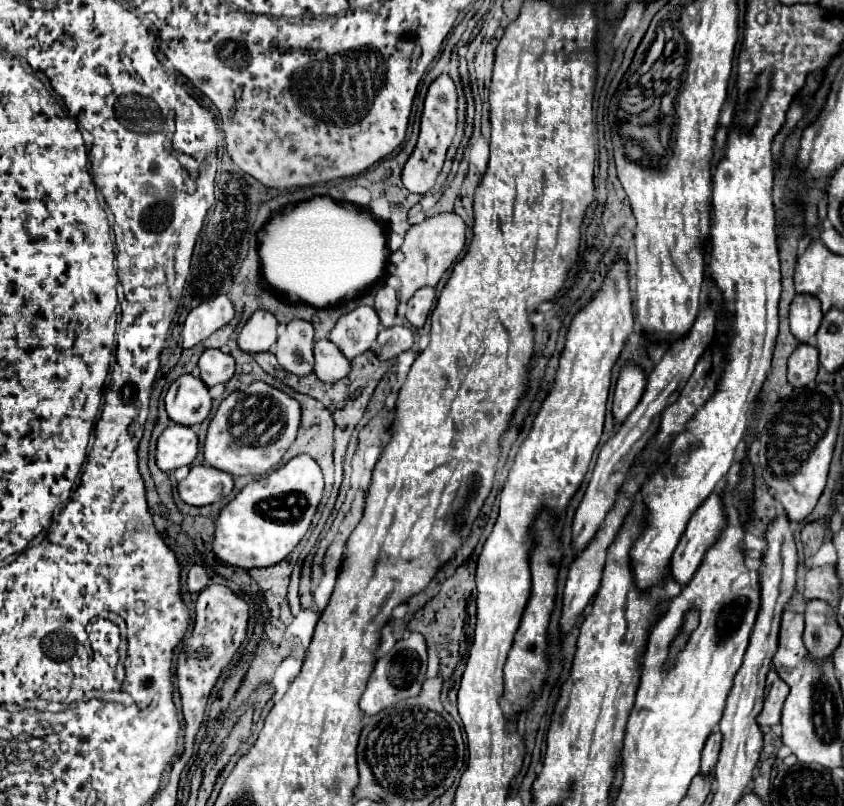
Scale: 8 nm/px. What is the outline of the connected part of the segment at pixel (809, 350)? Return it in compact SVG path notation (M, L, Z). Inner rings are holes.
M799 344L789 356L787 380L791 386L807 386L815 380L819 368L819 352L811 344Z

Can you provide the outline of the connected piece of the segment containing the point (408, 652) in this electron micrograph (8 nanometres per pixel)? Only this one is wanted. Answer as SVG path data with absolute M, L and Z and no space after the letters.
M411 632L409 636L401 638L387 656L383 656L381 660L377 660L379 664L375 664L375 670L369 678L367 690L361 696L361 708L367 716L377 714L379 710L393 706L401 700L407 700L411 696L417 696L421 692L423 680L425 680L425 672L427 672L427 644L423 634L419 632Z

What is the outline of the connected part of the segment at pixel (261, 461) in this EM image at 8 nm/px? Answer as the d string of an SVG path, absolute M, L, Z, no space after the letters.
M253 382L221 402L209 424L203 456L209 466L233 476L261 476L279 464L285 450L295 442L299 426L301 404L293 396L265 382Z

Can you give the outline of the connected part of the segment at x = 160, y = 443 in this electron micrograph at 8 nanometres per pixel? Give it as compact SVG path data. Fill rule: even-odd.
M171 424L157 440L157 466L163 472L171 472L181 466L189 466L199 452L199 438L191 426Z

